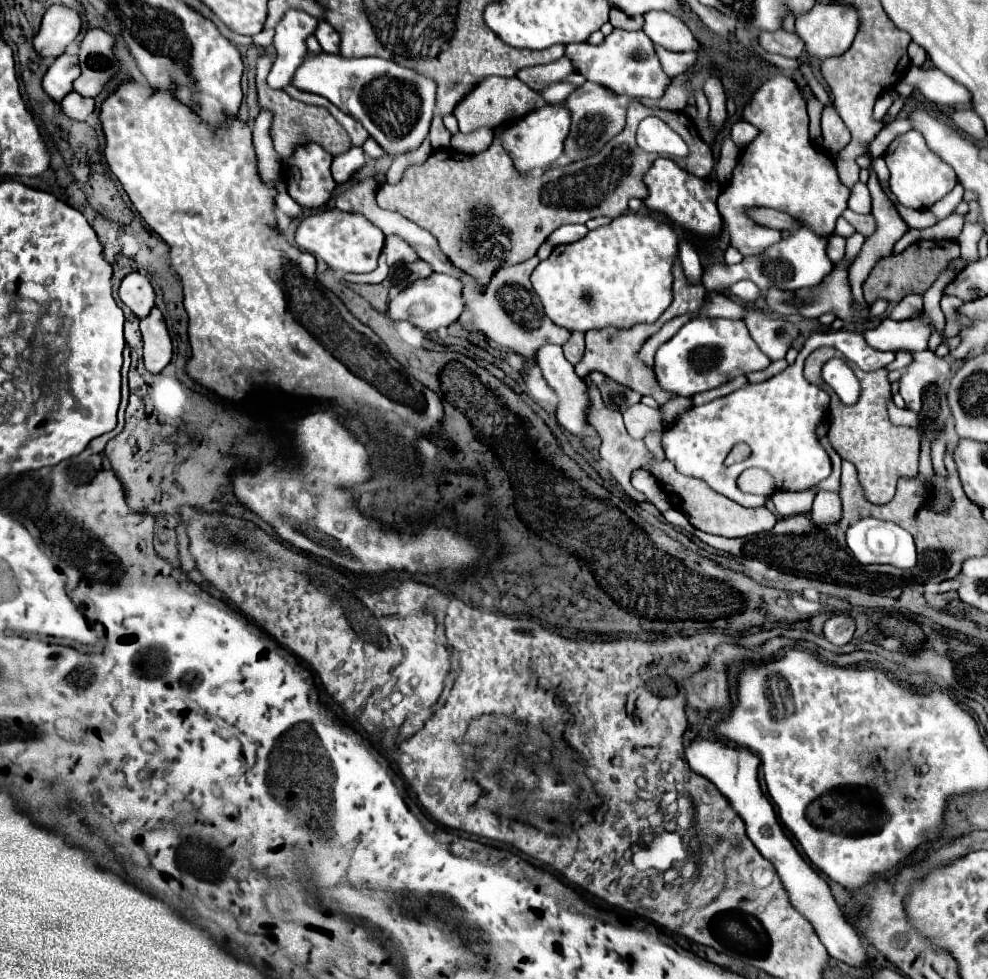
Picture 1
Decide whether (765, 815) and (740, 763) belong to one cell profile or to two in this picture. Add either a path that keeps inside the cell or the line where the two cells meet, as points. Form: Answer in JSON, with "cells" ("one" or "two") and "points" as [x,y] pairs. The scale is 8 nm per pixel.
{"cells":"one","points":[[742,789]]}

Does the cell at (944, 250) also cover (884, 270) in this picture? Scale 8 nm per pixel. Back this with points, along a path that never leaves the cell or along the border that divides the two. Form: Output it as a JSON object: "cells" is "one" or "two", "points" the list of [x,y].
{"cells":"one","points":[[914,266]]}

